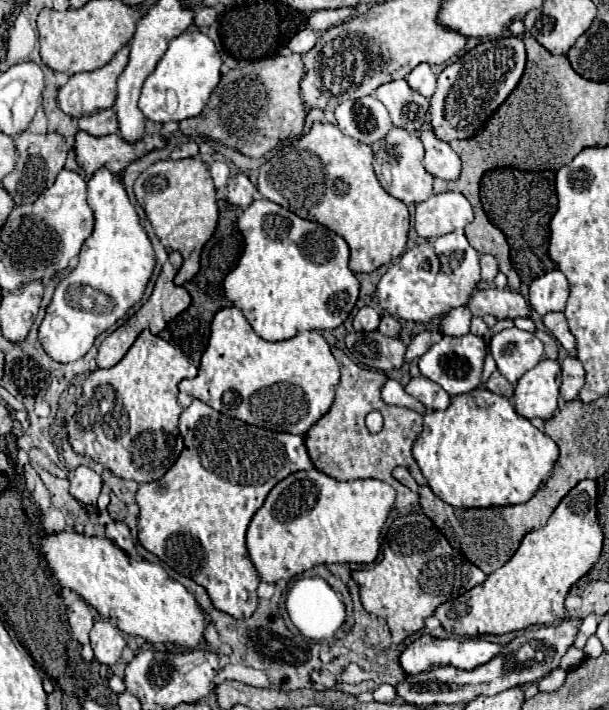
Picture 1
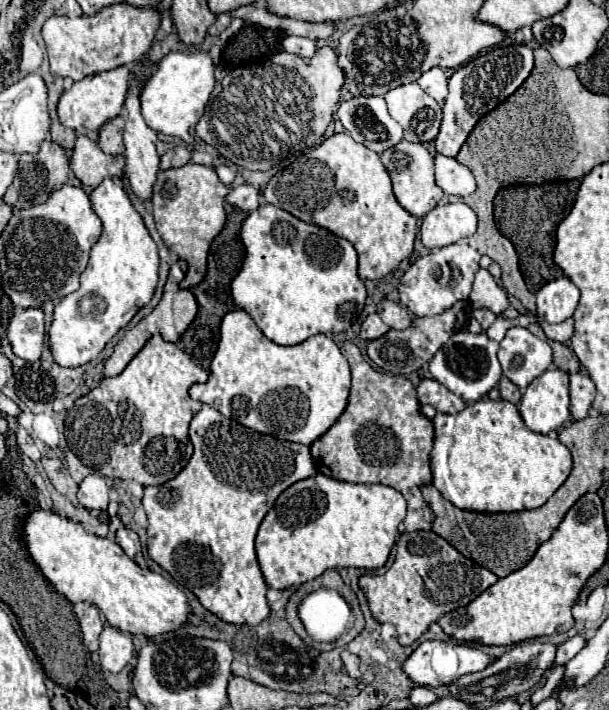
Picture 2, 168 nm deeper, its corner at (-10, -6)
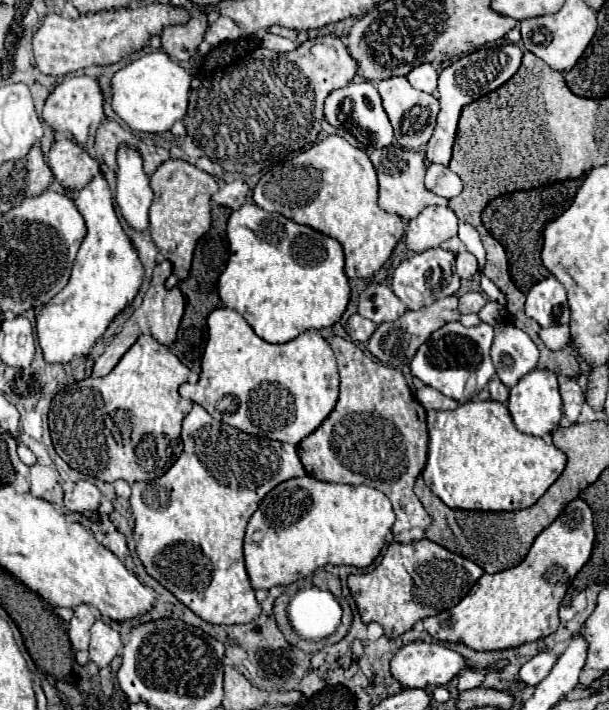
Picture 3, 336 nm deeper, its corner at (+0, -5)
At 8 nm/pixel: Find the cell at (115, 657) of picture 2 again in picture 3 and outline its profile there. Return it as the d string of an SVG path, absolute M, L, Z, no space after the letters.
M103 621L93 623L89 657L97 667L107 667L111 659L121 651L121 647L123 647L123 641L121 641L119 631L115 631Z

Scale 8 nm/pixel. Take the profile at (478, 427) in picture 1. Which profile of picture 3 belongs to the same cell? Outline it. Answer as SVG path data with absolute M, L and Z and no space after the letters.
M467 401L453 411L427 411L429 451L423 469L425 485L451 509L469 511L517 511L527 509L557 481L567 457L553 443L515 429L509 409L497 401Z

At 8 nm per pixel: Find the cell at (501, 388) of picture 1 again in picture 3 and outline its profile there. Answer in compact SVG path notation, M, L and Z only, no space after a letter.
M495 375L491 381L489 381L489 391L491 391L491 399L493 401L499 401L499 403L507 403L507 397L509 397L509 389L499 381L499 377Z

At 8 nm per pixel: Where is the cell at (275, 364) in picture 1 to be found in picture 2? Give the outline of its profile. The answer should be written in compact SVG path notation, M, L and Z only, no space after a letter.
M233 310L225 314L221 322L221 340L211 362L209 380L205 384L193 386L189 394L193 400L213 406L225 418L231 418L251 430L309 446L319 436L323 436L343 414L347 406L349 386L351 386L349 364L339 352L337 344L327 334L311 336L297 346L279 346L265 338L265 334L257 328L253 318L245 310Z

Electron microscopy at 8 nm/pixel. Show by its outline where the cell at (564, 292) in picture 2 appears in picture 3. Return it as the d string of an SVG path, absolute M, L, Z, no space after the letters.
M553 275L533 285L527 293L525 313L541 327L569 325L569 305L563 285Z

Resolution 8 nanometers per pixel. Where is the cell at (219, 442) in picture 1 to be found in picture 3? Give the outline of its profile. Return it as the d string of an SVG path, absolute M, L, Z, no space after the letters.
M193 405L191 413L183 419L181 439L185 449L163 477L133 483L131 511L135 517L133 539L137 543L137 557L153 579L169 589L203 621L213 625L249 623L259 617L261 607L255 599L243 561L243 535L247 521L255 513L259 501L273 487L287 479L303 477L305 469L293 445L243 433L213 419L201 405Z

